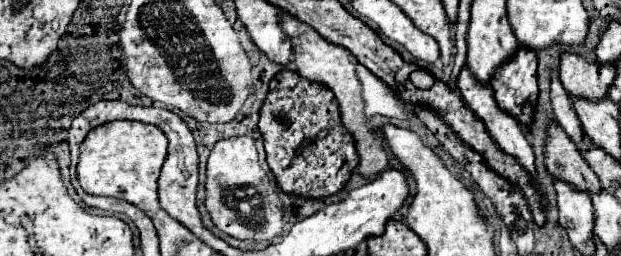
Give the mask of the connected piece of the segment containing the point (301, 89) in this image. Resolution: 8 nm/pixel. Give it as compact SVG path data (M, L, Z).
M282 70L272 78L258 128L264 138L268 166L286 194L314 200L328 198L346 186L358 164L354 138L340 122L334 94L324 84L310 82L294 70Z

